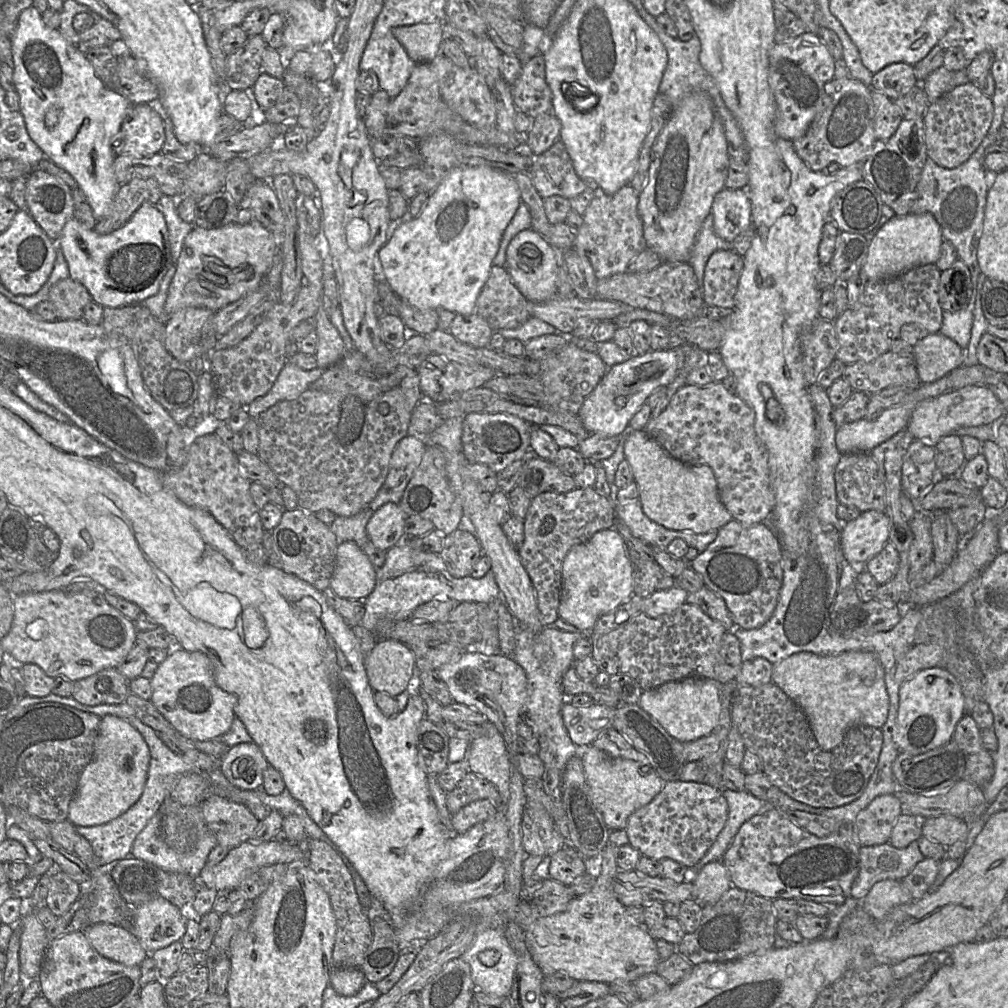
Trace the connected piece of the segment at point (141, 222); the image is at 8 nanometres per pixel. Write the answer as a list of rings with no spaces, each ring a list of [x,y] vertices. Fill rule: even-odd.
[[[148,202],[141,204],[122,227],[106,235],[100,235],[94,229],[86,228],[76,218],[71,218],[62,229],[57,248],[68,264],[69,277],[80,282],[89,291],[92,301],[103,308],[140,304],[155,295],[164,275],[173,264],[165,219],[155,205]]]

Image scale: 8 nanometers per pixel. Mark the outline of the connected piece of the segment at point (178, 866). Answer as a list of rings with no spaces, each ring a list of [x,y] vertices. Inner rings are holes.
[[[167,797],[158,812],[154,814],[135,838],[130,856],[153,864],[165,871],[186,874],[195,879],[206,865],[208,855],[216,843],[217,841],[214,835],[209,832],[206,827],[205,819],[201,811],[201,805],[184,806]],[[168,813],[176,813],[181,819],[187,819],[188,822],[194,824],[197,829],[198,841],[190,851],[186,853],[178,853],[171,849],[163,840],[161,822],[163,815]]]

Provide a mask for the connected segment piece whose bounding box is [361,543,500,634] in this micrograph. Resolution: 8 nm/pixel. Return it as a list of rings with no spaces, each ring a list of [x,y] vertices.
[[[397,543],[386,551],[385,563],[376,568],[376,584],[373,591],[363,600],[365,615],[361,625],[376,634],[381,619],[400,621],[410,618],[413,610],[432,599],[455,602],[493,603],[500,599],[500,591],[494,573],[489,570],[481,578],[470,575],[455,578],[447,571],[439,553],[412,549],[407,544]]]

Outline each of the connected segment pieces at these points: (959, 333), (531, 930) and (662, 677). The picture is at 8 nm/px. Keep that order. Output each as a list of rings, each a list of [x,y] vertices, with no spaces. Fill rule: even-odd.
[[[976,291],[972,292],[971,300],[966,309],[951,313],[943,311],[943,321],[939,333],[956,342],[962,349],[966,349],[971,338],[976,304]]]
[[[609,842],[601,852],[601,872],[589,892],[573,897],[562,912],[535,918],[525,930],[527,948],[544,975],[563,972],[576,981],[599,981],[610,984],[633,983],[644,974],[656,972],[660,962],[656,940],[644,925],[637,925],[628,918],[626,907],[617,899],[613,891],[618,872],[616,862],[618,848]]]
[[[685,602],[671,613],[651,618],[643,612],[631,617],[616,629],[594,638],[591,657],[599,670],[607,674],[627,674],[634,678],[642,691],[654,689],[667,682],[686,677],[715,679],[715,664],[723,635],[728,630],[709,617],[698,605]]]

